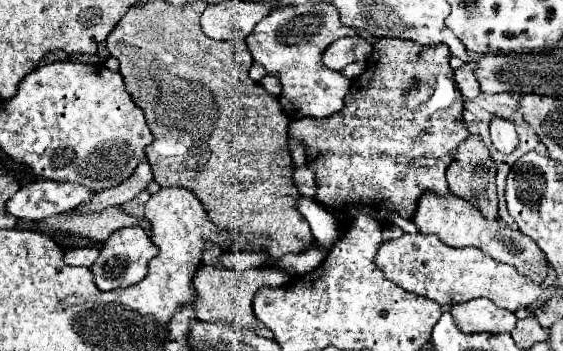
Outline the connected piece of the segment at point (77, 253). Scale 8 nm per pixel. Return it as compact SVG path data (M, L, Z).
M77 247L65 251L65 263L67 265L79 265L79 267L91 267L99 255L97 247Z

